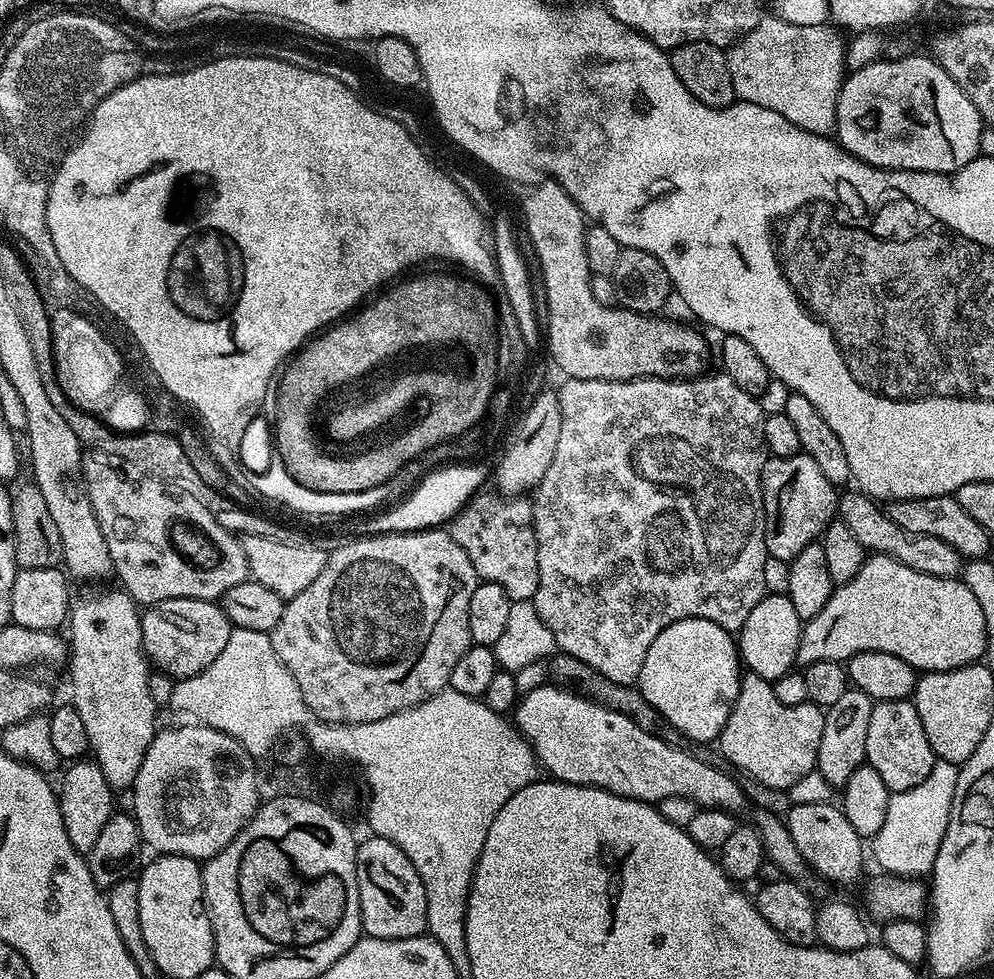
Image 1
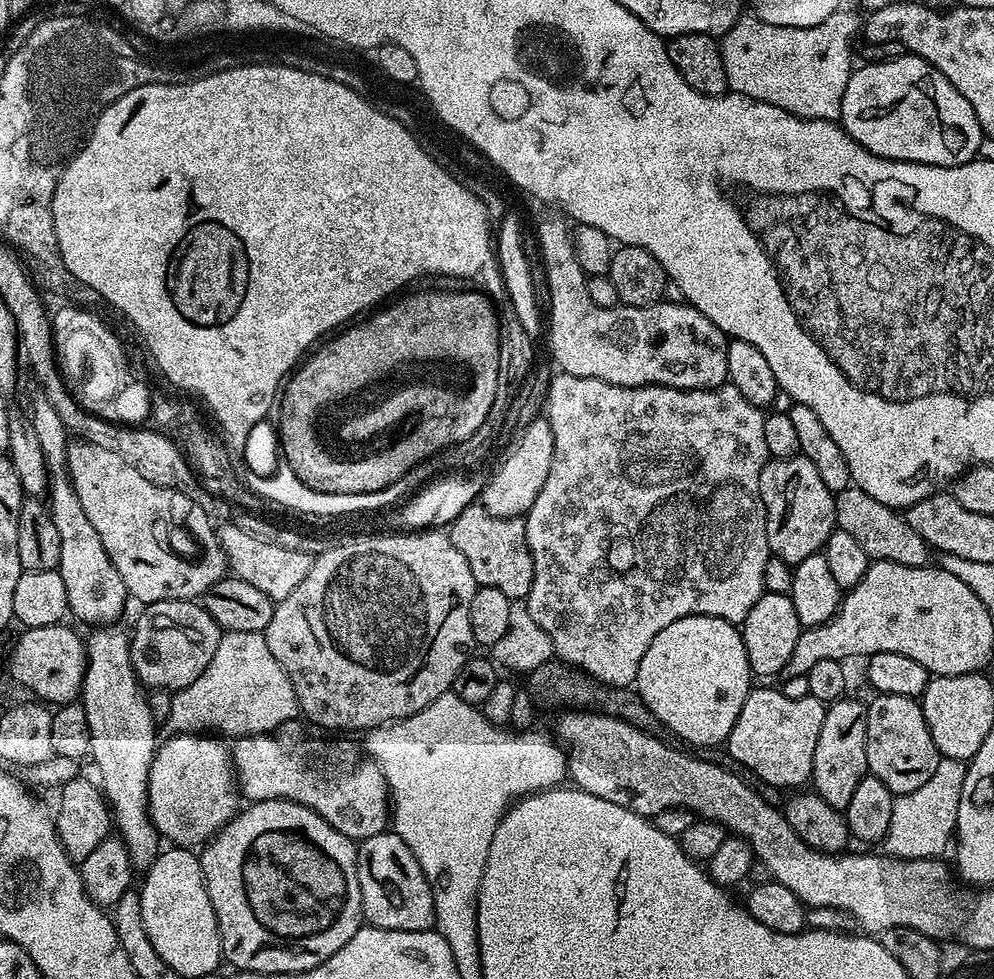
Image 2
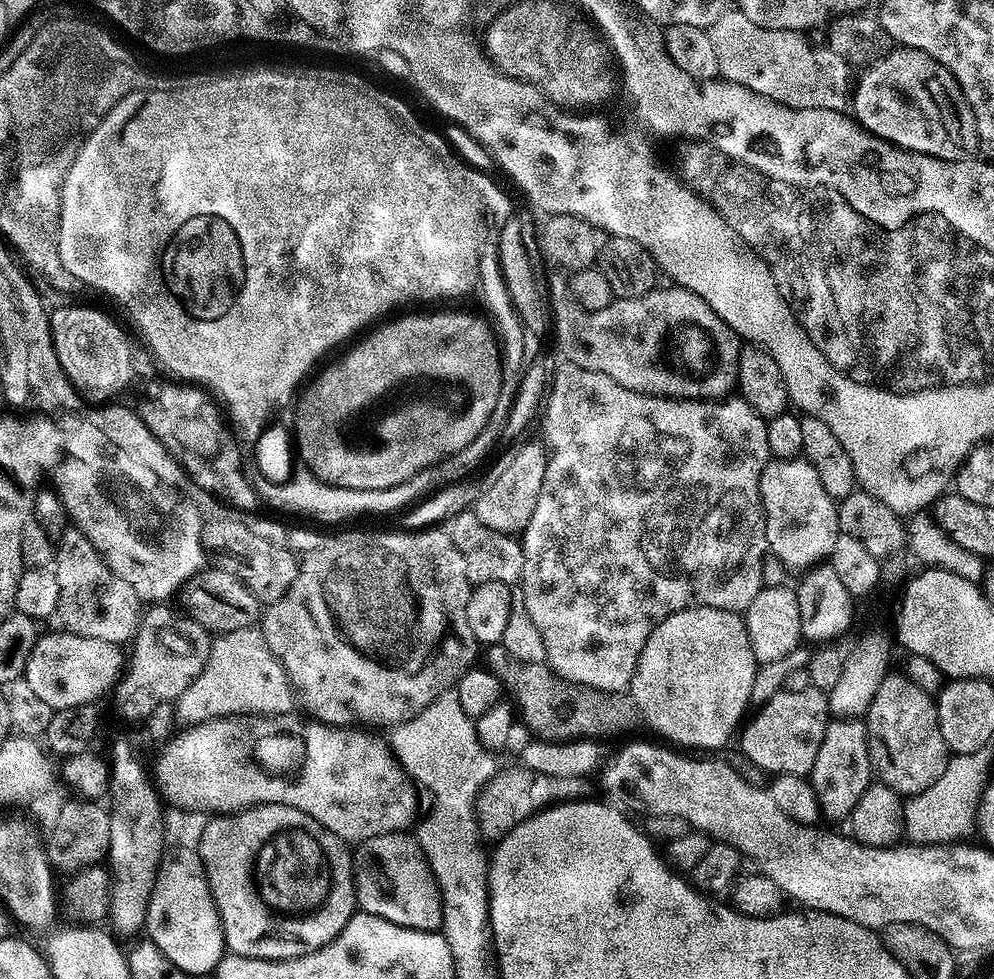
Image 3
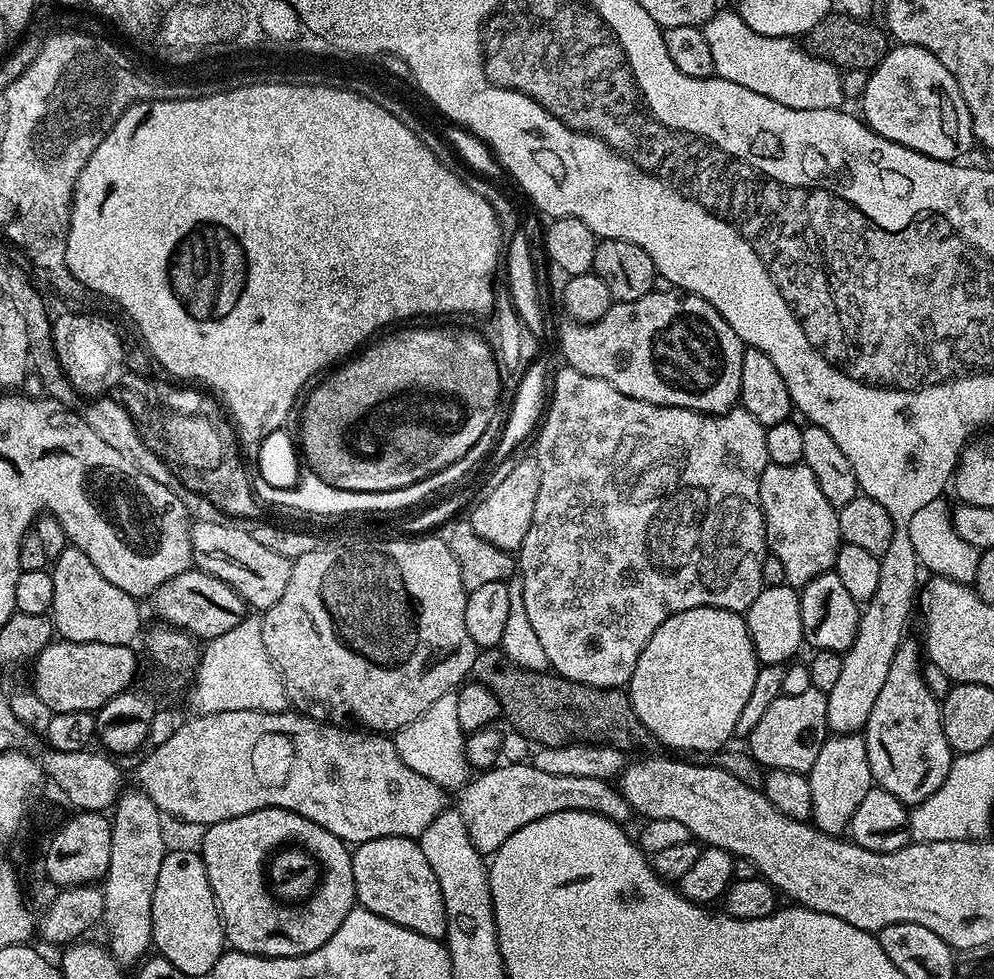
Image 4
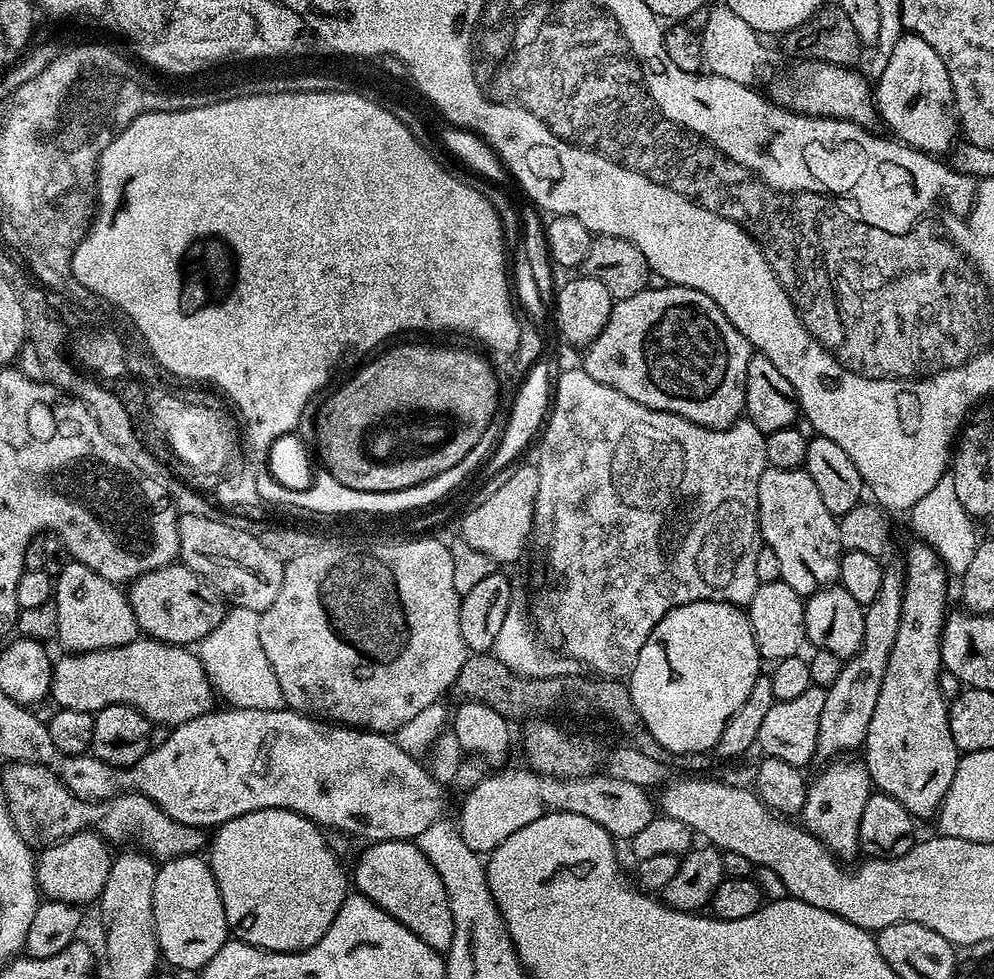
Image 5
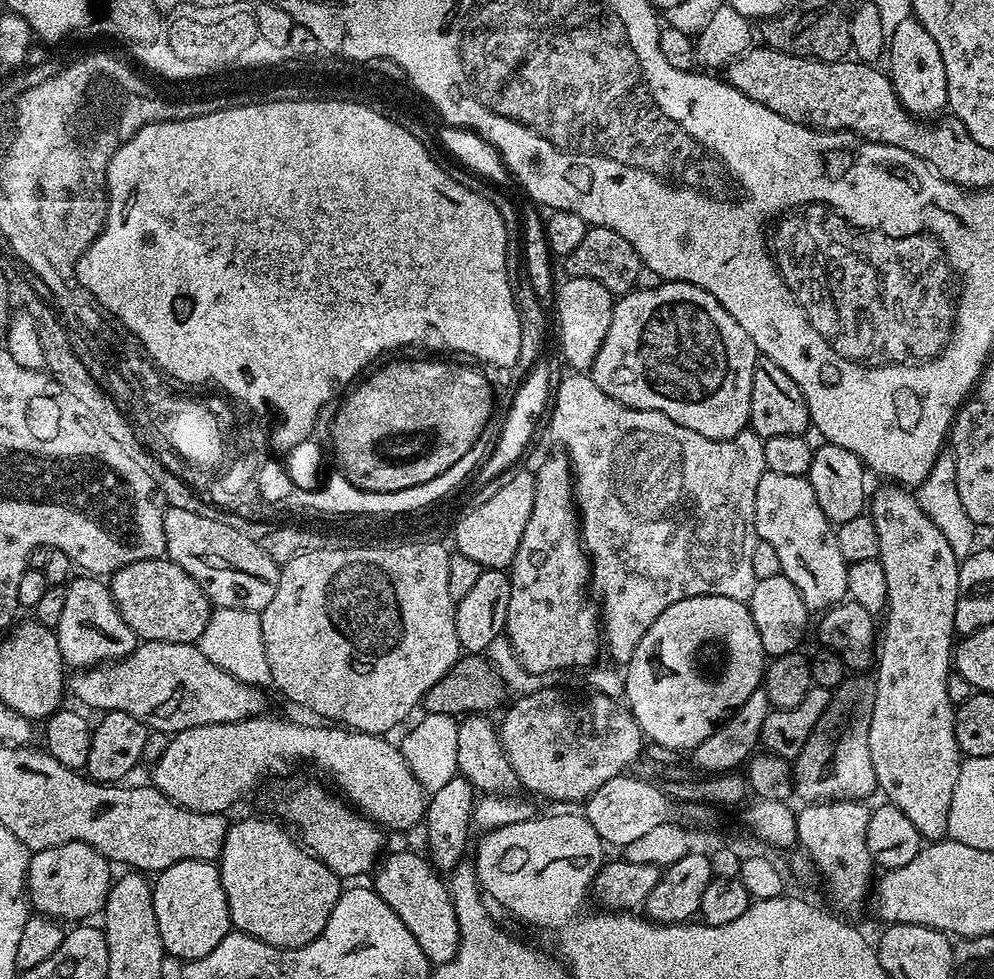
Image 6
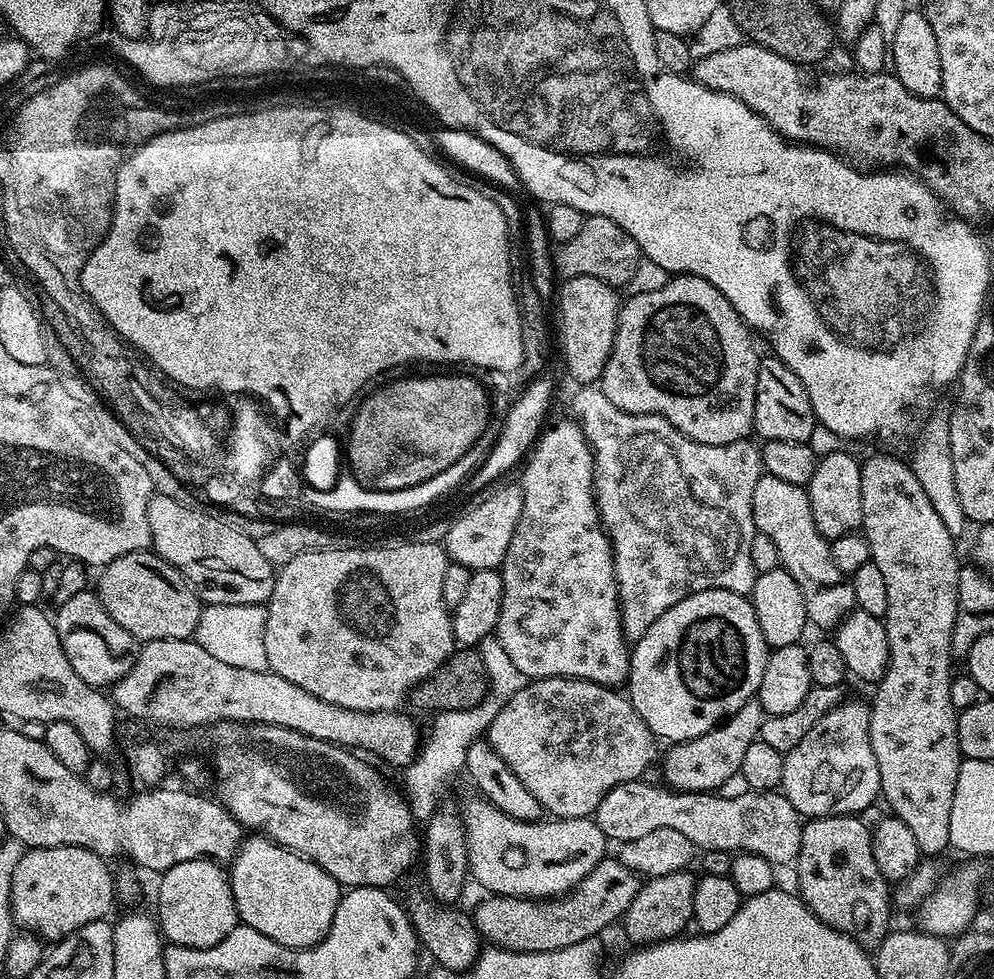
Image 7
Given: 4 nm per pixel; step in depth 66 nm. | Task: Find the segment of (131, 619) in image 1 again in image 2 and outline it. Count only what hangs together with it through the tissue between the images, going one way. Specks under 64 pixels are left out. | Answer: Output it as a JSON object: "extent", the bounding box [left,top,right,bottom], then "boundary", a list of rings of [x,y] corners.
{"extent":[82,626,162,870],"boundary":[[[100,626],[86,640],[88,650],[88,668],[84,672],[82,703],[86,710],[86,722],[90,722],[90,760],[96,763],[95,775],[108,801],[110,815],[114,821],[115,831],[130,854],[133,869],[147,870],[154,858],[162,850],[162,837],[156,831],[148,812],[148,779],[150,778],[151,762],[156,754],[158,739],[156,729],[158,723],[152,716],[148,705],[148,696],[136,677],[136,671],[130,658],[130,636],[127,631],[119,632],[116,626]]]}

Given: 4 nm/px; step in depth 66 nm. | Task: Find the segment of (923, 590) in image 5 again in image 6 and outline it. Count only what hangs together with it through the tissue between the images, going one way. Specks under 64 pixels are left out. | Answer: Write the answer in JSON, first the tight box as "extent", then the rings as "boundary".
{"extent":[868,482,962,842],"boundary":[[[895,482],[881,483],[881,488],[870,496],[870,515],[878,536],[878,559],[886,570],[888,607],[882,620],[882,635],[878,640],[878,659],[874,664],[876,693],[874,714],[870,718],[868,745],[870,762],[874,762],[876,787],[885,792],[887,803],[894,805],[928,842],[943,840],[948,836],[950,798],[954,798],[954,782],[962,753],[956,741],[956,708],[946,694],[946,678],[954,668],[954,610],[958,594],[960,560],[950,550],[938,526],[926,518],[922,506],[907,487]]]}

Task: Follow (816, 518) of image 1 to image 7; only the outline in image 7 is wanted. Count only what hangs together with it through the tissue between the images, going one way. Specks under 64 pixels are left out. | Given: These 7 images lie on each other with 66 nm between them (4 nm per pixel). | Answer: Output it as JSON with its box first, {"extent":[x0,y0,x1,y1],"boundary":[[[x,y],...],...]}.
{"extent":[752,475,856,629],"boundary":[[[761,475],[758,486],[754,486],[754,502],[752,513],[757,533],[764,536],[776,547],[780,555],[779,563],[798,582],[802,594],[806,598],[820,596],[820,604],[809,602],[806,606],[809,625],[817,624],[820,628],[835,629],[836,625],[856,608],[854,586],[845,573],[834,566],[834,558],[830,554],[830,542],[822,534],[818,534],[818,526],[814,526],[814,514],[810,510],[810,498],[804,488],[790,486],[790,482],[782,482],[782,478]]]}

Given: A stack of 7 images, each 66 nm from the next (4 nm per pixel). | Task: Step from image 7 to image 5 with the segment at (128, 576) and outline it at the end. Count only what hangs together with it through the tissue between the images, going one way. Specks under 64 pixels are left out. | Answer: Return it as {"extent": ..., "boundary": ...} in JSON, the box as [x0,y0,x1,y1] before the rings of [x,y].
{"extent":[126,562,226,645],"boundary":[[[173,562],[131,581],[126,595],[134,610],[137,629],[145,637],[164,644],[199,645],[222,622],[226,611],[224,597],[183,562]]]}

